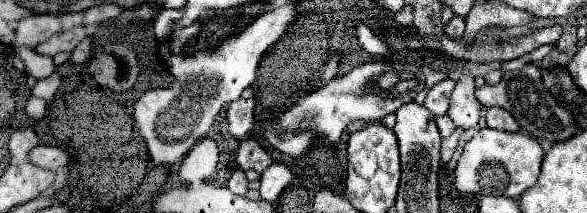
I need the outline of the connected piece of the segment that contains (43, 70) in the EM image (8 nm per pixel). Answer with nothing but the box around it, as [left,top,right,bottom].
[16,46,56,80]

